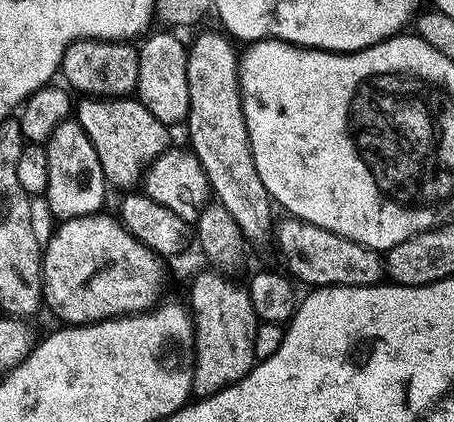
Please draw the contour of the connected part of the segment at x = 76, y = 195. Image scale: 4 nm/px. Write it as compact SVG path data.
M77 119L65 120L53 131L52 138L45 144L48 154L48 186L45 197L51 212L59 221L74 217L91 216L99 213L104 202L108 181L100 166L99 155L91 140L79 126Z

